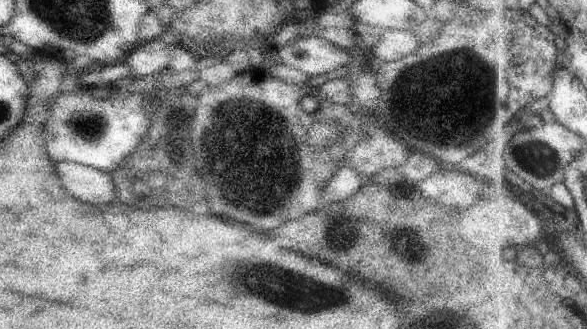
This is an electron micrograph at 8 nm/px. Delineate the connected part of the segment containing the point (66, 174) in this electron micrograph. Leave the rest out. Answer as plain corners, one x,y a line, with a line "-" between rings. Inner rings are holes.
70,160
55,163
62,185
76,199
94,205
108,205
118,199
112,176
106,171

